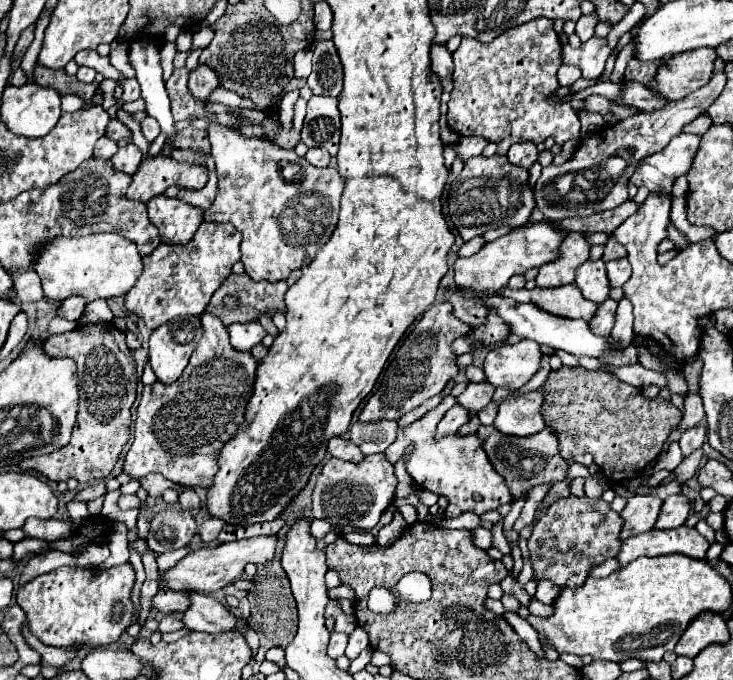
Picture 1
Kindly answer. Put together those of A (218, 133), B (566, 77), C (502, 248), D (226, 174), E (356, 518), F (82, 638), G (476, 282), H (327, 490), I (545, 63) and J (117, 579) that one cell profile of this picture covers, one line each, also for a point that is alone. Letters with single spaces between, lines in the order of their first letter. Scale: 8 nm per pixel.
A D
B
C G
E H
F J
I

